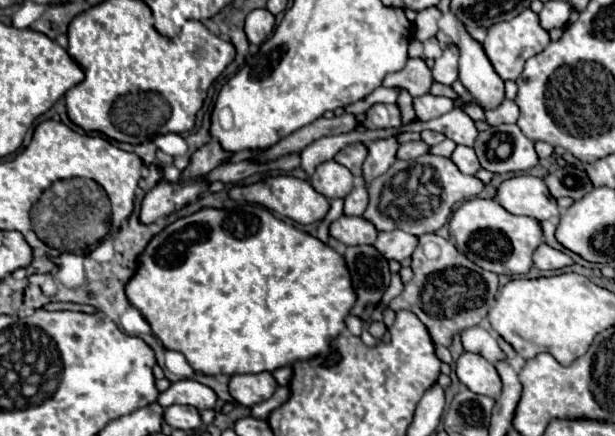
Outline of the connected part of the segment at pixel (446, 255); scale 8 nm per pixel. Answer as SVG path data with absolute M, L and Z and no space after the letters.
M437 234L419 236L419 244L411 256L411 268L411 282L405 284L403 294L391 300L389 306L395 312L413 312L427 326L433 342L441 346L449 346L451 338L461 330L481 324L499 290L499 276L495 272L481 270L467 256L459 254L449 240Z

